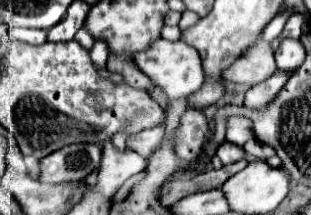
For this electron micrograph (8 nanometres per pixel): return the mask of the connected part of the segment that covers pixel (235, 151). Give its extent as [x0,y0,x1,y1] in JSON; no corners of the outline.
[217,141,245,165]

